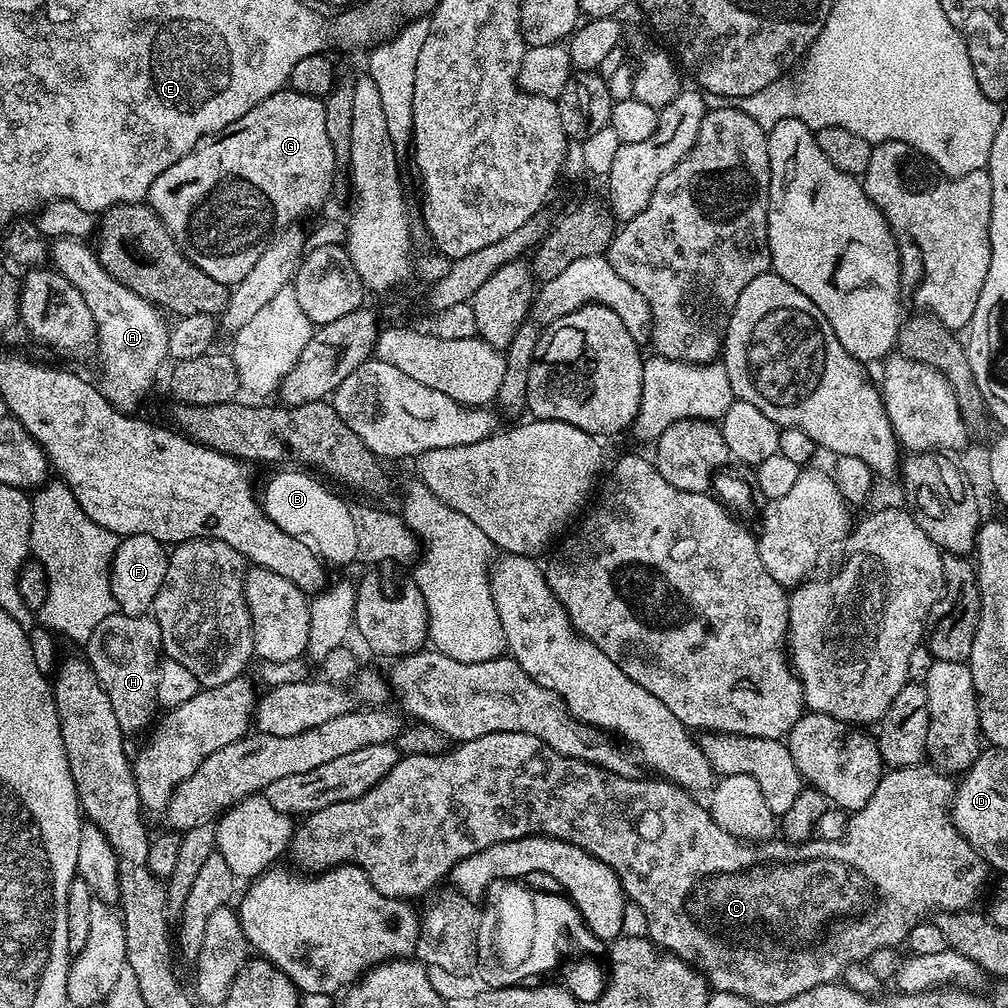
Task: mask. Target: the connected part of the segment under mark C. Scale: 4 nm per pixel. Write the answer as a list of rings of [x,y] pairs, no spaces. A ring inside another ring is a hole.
[[[525,732],[486,734],[482,738],[457,743],[447,752],[437,756],[401,755],[398,763],[373,788],[366,790],[366,794],[358,798],[350,798],[346,802],[334,802],[330,806],[322,806],[322,810],[307,813],[301,819],[304,821],[301,824],[299,821],[292,833],[290,857],[292,856],[293,862],[291,863],[308,874],[324,872],[327,868],[337,868],[340,864],[357,864],[367,874],[368,881],[372,883],[374,890],[378,890],[378,894],[386,894],[386,898],[391,900],[411,901],[412,896],[420,896],[428,891],[431,893],[439,880],[444,882],[449,879],[458,862],[486,850],[486,846],[527,836],[553,836],[586,850],[594,858],[606,862],[610,870],[614,870],[614,874],[620,879],[625,897],[631,903],[641,907],[646,914],[649,927],[647,937],[657,948],[672,953],[679,960],[685,960],[696,971],[701,972],[708,979],[709,989],[745,996],[753,1006],[760,1006],[760,1004],[778,1006],[782,1002],[790,1002],[790,998],[806,990],[814,990],[814,986],[833,983],[837,978],[845,975],[851,963],[865,963],[868,957],[874,954],[874,950],[903,945],[908,939],[910,930],[927,917],[924,916],[927,912],[935,914],[971,909],[975,905],[972,903],[979,898],[980,891],[983,890],[984,883],[990,875],[989,866],[983,856],[978,850],[974,850],[974,846],[970,846],[970,842],[966,842],[963,834],[952,824],[950,805],[956,794],[953,777],[924,762],[909,768],[893,768],[885,771],[878,782],[878,790],[874,790],[866,806],[862,806],[859,812],[849,815],[847,832],[842,839],[826,841],[813,838],[804,841],[803,844],[794,844],[783,838],[759,842],[739,840],[734,834],[722,830],[718,822],[714,822],[711,811],[705,805],[703,808],[696,801],[699,799],[693,793],[686,792],[663,778],[636,779],[635,775],[623,776],[585,760],[558,754],[558,750],[546,746],[546,742],[534,738],[534,734]]]

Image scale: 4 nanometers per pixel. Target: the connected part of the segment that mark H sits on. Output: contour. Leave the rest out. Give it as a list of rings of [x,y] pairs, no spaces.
[[[112,613],[89,631],[85,646],[88,664],[110,698],[119,728],[126,736],[132,736],[144,728],[149,729],[160,708],[156,700],[157,674],[162,654],[161,630],[155,617]]]

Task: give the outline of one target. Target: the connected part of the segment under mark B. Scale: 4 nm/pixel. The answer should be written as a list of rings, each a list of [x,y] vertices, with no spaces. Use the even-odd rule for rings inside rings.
[[[286,468],[280,471],[277,476],[271,478],[264,492],[262,490],[262,507],[264,513],[270,520],[291,536],[306,537],[312,544],[317,555],[327,563],[334,563],[344,566],[358,558],[358,538],[355,537],[354,518],[350,515],[349,503],[342,500],[330,489],[326,488],[320,481],[312,478],[311,473],[296,468]]]

